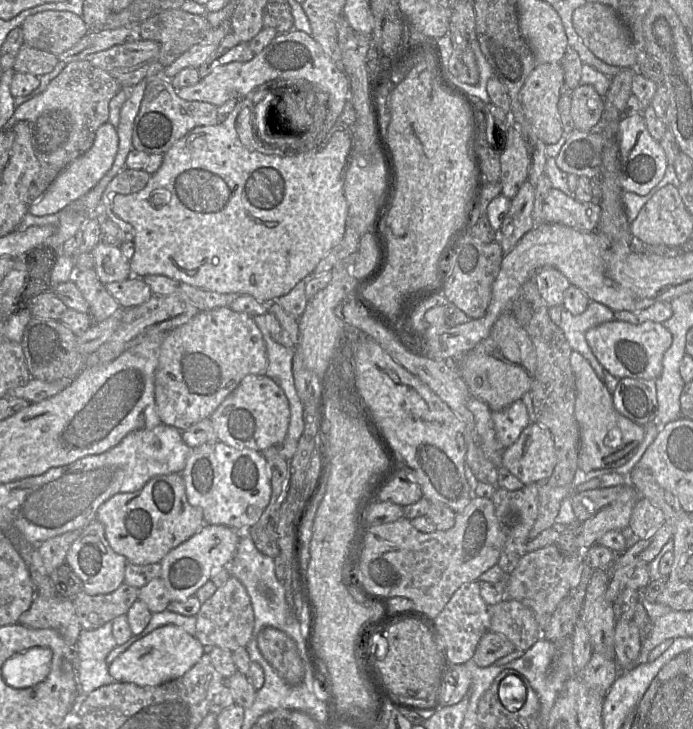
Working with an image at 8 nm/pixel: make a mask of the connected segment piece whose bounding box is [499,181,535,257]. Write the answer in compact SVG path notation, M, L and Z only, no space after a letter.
M526 181L516 196L511 199L510 210L499 230L503 257L517 245L527 232L534 228L532 219L534 201L535 187Z

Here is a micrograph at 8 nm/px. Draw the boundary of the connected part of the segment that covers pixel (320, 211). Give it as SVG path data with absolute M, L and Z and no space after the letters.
M297 87L290 92L293 94L287 98L281 96L282 103L277 108L275 117L270 121L269 128L272 141L278 140L298 140L292 143L291 148L298 148L298 152L287 156L264 155L259 152L249 151L240 141L237 133L237 119L243 108L254 108L259 100L262 100L262 94L267 90L260 90L255 94L249 95L245 99L237 102L236 107L230 113L224 122L217 125L196 127L185 136L179 139L173 146L163 154L163 163L161 167L151 175L149 182L137 193L129 195L116 195L114 198L114 212L126 222L130 223L135 229L135 252L130 260L130 268L133 276L144 278L147 275L164 275L186 284L201 288L203 290L214 291L222 294L251 295L258 302L269 304L278 298L288 294L300 281L306 281L310 278L319 262L343 239L346 230L346 221L348 216L348 204L344 195L345 173L348 166L350 154L353 149L352 126L348 126L339 119L332 127L328 142L324 148L312 152L299 152L301 146L309 143L318 133L325 120L318 128L311 128L314 124L314 106L316 100L306 97L297 92Z

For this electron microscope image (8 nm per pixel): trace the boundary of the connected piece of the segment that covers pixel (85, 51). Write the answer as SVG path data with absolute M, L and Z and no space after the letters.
M120 27L100 32L88 32L73 48L60 54L59 61L71 63L85 60L88 55L107 50L136 37L137 27Z

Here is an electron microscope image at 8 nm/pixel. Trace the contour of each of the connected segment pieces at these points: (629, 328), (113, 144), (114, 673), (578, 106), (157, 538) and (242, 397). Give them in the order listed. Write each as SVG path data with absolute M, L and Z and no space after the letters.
M617 320L604 322L590 328L585 338L604 370L619 379L655 380L662 371L663 355L672 343L669 330L651 321L639 325Z
M109 122L101 125L96 131L91 148L72 161L56 176L41 197L29 206L29 213L35 216L56 214L71 202L87 194L111 169L118 151L118 144L117 128Z
M165 625L134 642L108 665L108 671L116 682L158 686L184 675L201 659L206 649L195 636L181 627Z
M579 85L571 92L571 115L575 128L591 132L599 127L604 111L604 99L594 87Z
M180 473L158 475L136 492L115 494L98 508L96 520L103 524L110 547L124 556L128 563L136 565L161 562L171 550L191 538L205 524L202 510L188 502L185 482Z
M248 375L210 417L218 441L236 448L264 452L286 437L290 422L288 399L281 387L265 375Z

